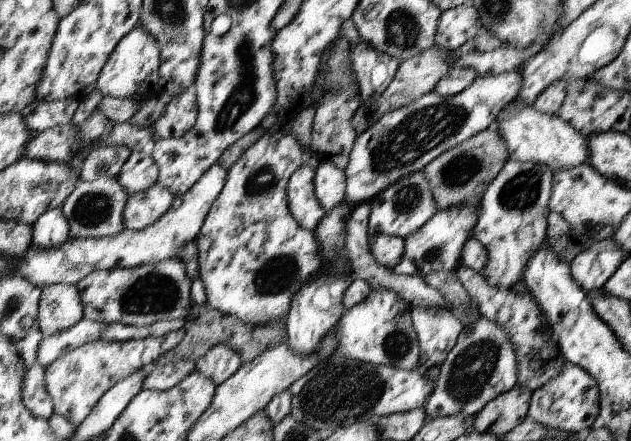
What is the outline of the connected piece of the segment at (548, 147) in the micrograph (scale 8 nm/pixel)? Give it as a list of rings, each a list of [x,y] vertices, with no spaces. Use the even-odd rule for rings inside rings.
[[[512,101],[500,112],[493,114],[492,122],[505,139],[509,159],[519,162],[534,162],[547,165],[554,173],[569,170],[583,163],[589,163],[588,138],[572,124],[562,121],[558,114],[548,115],[537,112],[533,105]]]

